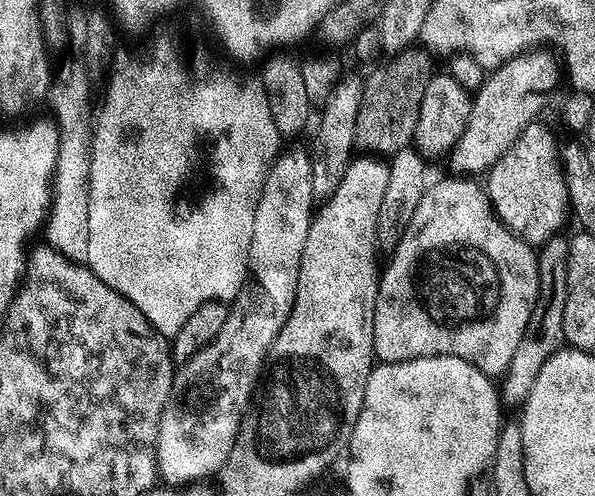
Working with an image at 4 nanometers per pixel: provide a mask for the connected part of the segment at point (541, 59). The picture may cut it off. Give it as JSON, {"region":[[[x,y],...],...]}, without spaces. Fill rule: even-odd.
{"region":[[[531,49],[512,57],[504,65],[493,68],[487,74],[484,85],[473,92],[468,125],[454,146],[455,172],[466,177],[478,177],[489,172],[500,157],[524,133],[529,123],[535,122],[546,107],[550,94],[564,79],[564,67],[559,56],[550,49]]]}

